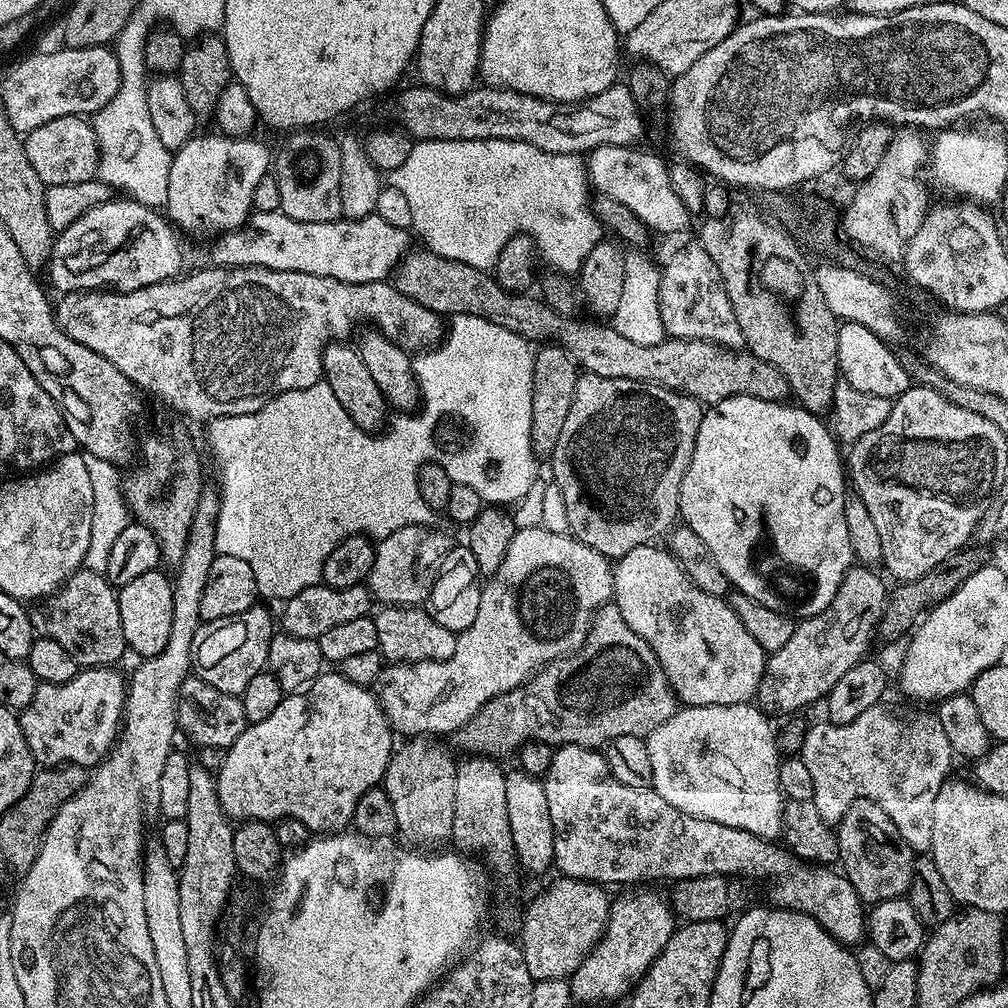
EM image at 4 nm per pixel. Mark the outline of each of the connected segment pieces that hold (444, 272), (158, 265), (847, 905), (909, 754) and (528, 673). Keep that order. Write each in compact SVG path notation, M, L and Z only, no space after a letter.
M427 250L409 251L401 260L394 273L394 283L402 294L414 298L422 306L440 313L441 317L451 318L460 314L481 315L498 326L504 326L529 342L555 342L565 348L575 358L577 365L585 373L602 378L630 378L631 380L644 380L647 384L661 384L675 392L685 392L699 400L701 405L711 406L722 402L731 396L753 396L763 400L787 401L790 396L788 379L782 370L758 358L754 353L735 348L723 348L721 344L706 342L705 340L674 340L666 338L654 346L638 346L638 342L630 342L630 338L622 338L618 330L605 324L590 324L581 318L569 318L556 312L546 304L539 295L525 294L523 292L507 292L496 281L491 271L466 266L466 262L454 262L450 258L442 258L437 252Z
M113 198L107 200L102 206L94 206L94 210L86 210L86 214L82 214L82 218L78 218L78 222L70 222L70 226L66 226L66 230L55 233L52 241L52 253L46 265L46 273L48 272L48 280L57 288L60 294L65 292L83 292L85 290L119 290L121 292L133 292L139 288L146 286L154 286L160 284L164 280L175 280L185 271L184 263L188 260L188 244L183 240L185 237L181 235L175 224L168 219L163 211L155 212L151 208L151 203L141 202L136 198Z
M561 744L555 749L549 770L542 779L550 809L550 826L554 826L554 868L560 871L557 873L561 877L586 880L589 884L601 886L636 886L641 882L652 882L648 880L675 882L699 876L749 876L752 880L765 880L768 883L768 896L772 899L769 901L775 907L789 908L814 918L814 922L821 924L840 944L856 946L865 939L866 905L854 886L850 886L843 871L797 860L779 843L763 840L746 830L682 814L682 810L674 810L674 806L670 806L670 802L666 802L666 798L662 798L662 794L655 792L652 787L626 786L626 782L618 782L618 778L614 778L614 774L608 770L603 751Z
M881 702L870 706L870 710L862 710L862 714L858 714L858 718L854 718L845 724L834 724L831 722L823 722L824 724L816 724L807 729L804 733L804 744L800 747L799 759L804 759L804 768L808 771L808 776L812 779L812 792L810 799L818 806L818 814L822 814L822 818L827 824L837 825L846 814L846 810L850 810L850 806L856 800L873 800L878 802L878 806L882 806L882 810L886 810L890 814L890 822L894 822L894 826L898 826L898 834L902 834L904 841L912 848L913 853L924 854L931 849L934 842L934 798L938 798L938 790L944 785L945 780L949 779L952 768L952 760L954 761L954 753L950 746L950 741L946 739L946 734L942 731L942 722L938 722L935 711L923 712L923 707L912 706L916 708L891 708L887 702Z
M543 526L517 528L510 546L506 549L506 558L502 558L502 566L498 566L498 570L493 576L487 577L486 583L481 587L478 614L474 617L474 622L470 622L468 629L457 635L454 654L450 654L450 658L445 660L392 662L382 668L378 681L378 689L380 688L378 699L380 708L386 714L388 723L392 725L393 733L400 735L401 732L401 737L404 738L440 734L436 732L454 734L463 724L470 722L470 718L474 718L474 714L478 714L478 710L482 710L482 706L486 706L486 702L490 702L495 696L502 695L503 692L519 688L520 685L531 680L544 665L554 662L563 656L568 656L572 652L577 652L584 644L588 631L592 629L592 621L596 619L596 612L603 604L607 604L613 599L614 581L612 579L612 569L613 565L610 563L609 557L604 556L590 546L586 546L581 540L577 540L575 536L568 532L555 532Z

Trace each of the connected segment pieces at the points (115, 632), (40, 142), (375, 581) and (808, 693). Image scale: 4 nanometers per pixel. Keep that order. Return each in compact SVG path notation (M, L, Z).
M81 567L57 592L33 603L30 615L36 635L59 642L81 669L115 665L126 653L120 597L101 573Z
M63 116L38 126L38 130L27 133L24 149L26 158L30 158L30 166L34 166L34 174L38 174L45 186L66 186L66 182L97 179L100 147L92 125L85 117Z
M427 524L402 526L402 530L394 530L394 534L383 537L375 545L373 568L367 576L366 587L381 605L420 606L427 601L440 573L441 562L454 547L454 540L436 527Z
M868 566L849 568L834 594L834 602L830 602L830 606L826 606L822 614L803 617L797 623L794 634L790 634L786 646L782 646L782 650L774 650L770 653L765 659L762 682L755 694L759 707L765 713L792 712L788 714L796 714L799 713L796 712L799 708L804 708L807 704L814 703L815 700L823 701L828 691L834 686L834 682L838 682L838 678L842 678L846 670L850 670L869 655L868 647L872 644L872 636L874 640L880 620L890 604L890 592L884 589L885 577L881 576Z

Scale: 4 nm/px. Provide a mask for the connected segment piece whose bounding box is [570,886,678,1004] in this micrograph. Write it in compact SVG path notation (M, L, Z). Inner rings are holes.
M640 886L625 891L628 892L625 896L611 901L608 925L602 938L570 978L573 1001L600 1004L603 1000L618 999L624 991L627 993L639 984L649 966L662 954L666 942L670 942L678 927L678 917L665 897L663 900L648 888L651 887Z

